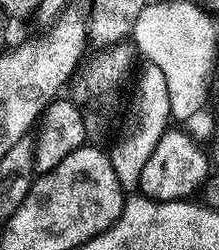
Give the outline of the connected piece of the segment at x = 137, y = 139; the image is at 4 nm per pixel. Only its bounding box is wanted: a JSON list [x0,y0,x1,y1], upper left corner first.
[108,62,171,192]

